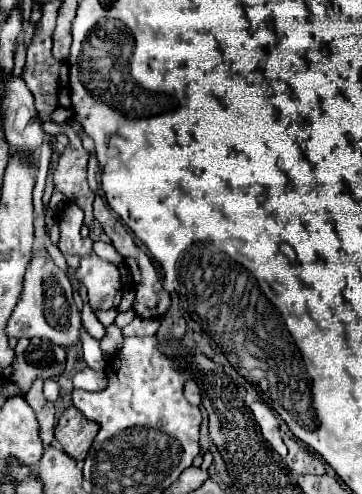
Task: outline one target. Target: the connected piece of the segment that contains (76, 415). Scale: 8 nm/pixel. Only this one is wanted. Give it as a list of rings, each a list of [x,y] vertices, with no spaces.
[[[72,405],[62,413],[56,425],[56,441],[70,457],[80,461],[86,457],[98,429],[100,425],[84,417],[84,413],[80,413],[80,409]]]

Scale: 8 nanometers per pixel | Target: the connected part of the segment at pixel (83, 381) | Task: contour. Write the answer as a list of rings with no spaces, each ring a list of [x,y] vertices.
[[[82,369],[74,375],[74,387],[84,389],[84,391],[102,391],[106,389],[106,373],[104,371],[94,371],[94,369]]]

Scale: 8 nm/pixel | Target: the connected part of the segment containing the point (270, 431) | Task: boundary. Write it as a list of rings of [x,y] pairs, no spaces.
[[[254,401],[250,405],[254,417],[256,417],[256,423],[260,425],[260,431],[264,435],[264,439],[270,443],[270,445],[276,445],[276,451],[284,457],[286,455],[286,445],[280,437],[280,419],[278,415],[274,413],[274,409],[264,403],[264,401]]]

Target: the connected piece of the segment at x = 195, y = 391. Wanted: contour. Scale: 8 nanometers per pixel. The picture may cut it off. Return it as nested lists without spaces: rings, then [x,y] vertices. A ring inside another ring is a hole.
[[[188,381],[186,387],[184,387],[184,395],[186,399],[192,403],[192,405],[200,405],[202,403],[202,397],[200,397],[200,389],[194,381]]]

